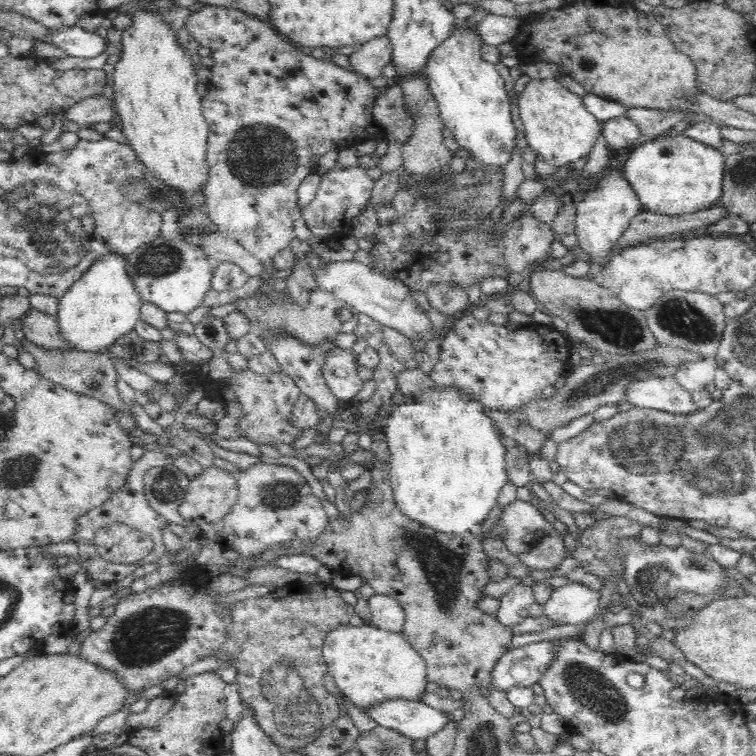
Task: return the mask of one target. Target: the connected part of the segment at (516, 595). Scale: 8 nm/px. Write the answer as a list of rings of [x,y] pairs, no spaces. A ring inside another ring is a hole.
[[[520,583],[502,596],[497,617],[509,627],[520,624],[530,616],[530,608],[534,603],[532,588]]]

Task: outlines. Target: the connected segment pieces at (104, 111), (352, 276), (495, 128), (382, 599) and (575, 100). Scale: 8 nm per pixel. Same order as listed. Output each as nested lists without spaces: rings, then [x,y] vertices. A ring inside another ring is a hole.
[[[92,96],[87,100],[72,106],[65,114],[67,120],[72,120],[86,128],[88,125],[100,124],[100,122],[112,123],[115,117],[113,100],[104,96]]]
[[[354,259],[329,262],[325,266],[320,265],[315,268],[313,275],[318,289],[331,292],[336,298],[349,303],[360,313],[394,329],[397,328],[408,336],[413,336],[414,340],[418,339],[423,343],[431,338],[434,333],[440,339],[443,337],[443,333],[435,332],[431,328],[430,319],[417,306],[412,295],[400,286],[400,283],[384,278],[384,275],[372,270],[368,264]]]
[[[454,32],[432,56],[428,64],[429,92],[437,103],[441,122],[452,132],[459,149],[470,152],[482,168],[503,169],[514,160],[518,134],[512,123],[510,98],[495,65],[480,57],[479,36],[462,32]]]
[[[376,593],[366,599],[372,615],[371,626],[383,631],[400,633],[405,625],[405,610],[395,598]]]
[[[551,77],[543,81],[530,81],[517,100],[527,144],[536,160],[565,171],[570,164],[591,153],[600,136],[601,122],[586,110],[582,97],[572,95]]]

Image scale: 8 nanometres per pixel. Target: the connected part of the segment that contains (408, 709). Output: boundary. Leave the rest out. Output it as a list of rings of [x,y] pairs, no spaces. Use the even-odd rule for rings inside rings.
[[[404,699],[391,700],[391,702],[386,702],[368,713],[380,727],[392,729],[400,733],[404,738],[413,741],[430,739],[431,736],[438,735],[440,731],[443,731],[455,722],[452,719],[451,713],[434,709],[422,701],[409,701]]]

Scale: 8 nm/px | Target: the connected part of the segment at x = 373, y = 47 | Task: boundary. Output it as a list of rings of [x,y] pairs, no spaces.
[[[385,35],[357,48],[357,51],[349,56],[349,61],[355,72],[364,78],[377,79],[382,76],[384,67],[391,63],[393,54],[392,40]]]

